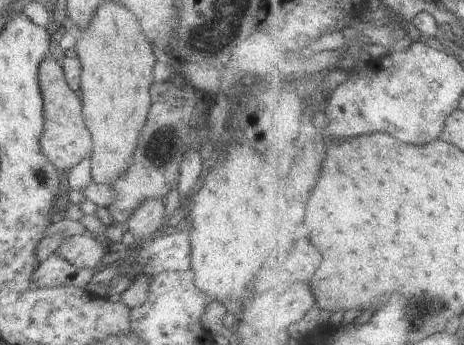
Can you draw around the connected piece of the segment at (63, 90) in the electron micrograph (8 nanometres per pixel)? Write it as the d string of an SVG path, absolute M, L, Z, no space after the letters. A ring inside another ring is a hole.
M50 56L39 64L38 82L44 113L44 130L39 140L40 152L60 172L68 171L92 153L93 140L83 117L82 101L70 90L61 63Z

